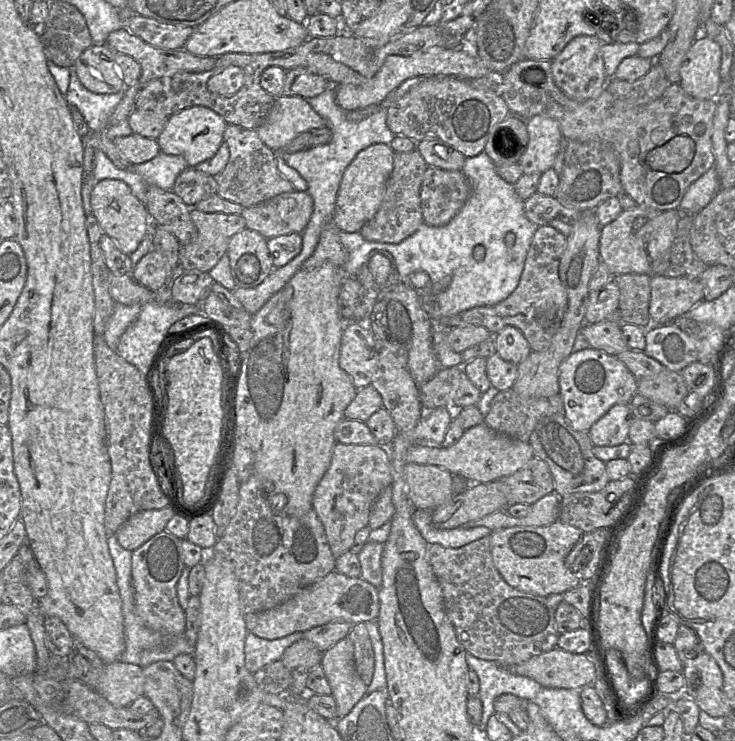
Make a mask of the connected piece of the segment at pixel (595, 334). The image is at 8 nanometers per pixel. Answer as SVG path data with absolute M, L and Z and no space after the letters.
M614 321L583 324L579 334L588 341L591 348L601 350L608 355L617 356L629 350L621 324Z

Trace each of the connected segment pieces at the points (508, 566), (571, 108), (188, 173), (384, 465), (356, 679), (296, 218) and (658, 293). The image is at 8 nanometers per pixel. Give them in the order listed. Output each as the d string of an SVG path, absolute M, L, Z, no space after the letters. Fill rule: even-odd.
M559 519L554 523L547 526L513 526L508 528L503 528L499 530L494 530L491 533L491 554L495 567L503 577L503 579L513 588L518 589L522 592L531 593L537 596L547 597L550 594L564 594L570 589L578 587L582 583L582 579L576 579L573 572L573 556L576 555L579 549L584 549L585 554L587 552L589 542L591 542L591 533L587 533L579 528L563 523Z
M523 59L501 75L501 83L495 93L504 99L510 113L518 113L526 119L541 115L556 120L567 140L610 143L618 155L623 192L643 208L677 210L689 186L715 163L711 135L716 100L694 98L678 83L671 84L661 97L645 105L621 99L606 88L597 98L578 102L570 99L555 84L551 61ZM680 135L689 136L695 143L690 165L680 173L652 170L645 160L647 153Z
M187 167L176 178L172 191L189 207L217 194L218 184L214 176L204 174L194 167Z
M339 442L334 445L330 466L314 492L313 509L324 526L335 559L349 551L356 533L368 526L373 503L392 481L388 447Z
M347 636L323 653L321 667L336 701L338 719L343 718L367 690L356 671L353 644Z
M307 191L284 192L257 205L243 209L246 228L257 231L266 239L290 233L303 233L313 212L313 199Z
M651 276L649 315L653 325L671 323L703 301L703 287L698 279Z

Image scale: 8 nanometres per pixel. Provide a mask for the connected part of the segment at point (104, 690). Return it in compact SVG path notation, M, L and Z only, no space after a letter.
M123 662L105 664L94 689L115 707L127 707L144 696L143 668Z

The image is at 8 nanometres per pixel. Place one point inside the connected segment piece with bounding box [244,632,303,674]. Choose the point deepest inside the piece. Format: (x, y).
(258, 652)

